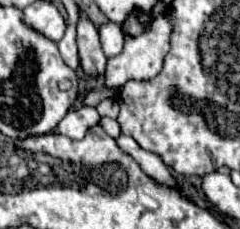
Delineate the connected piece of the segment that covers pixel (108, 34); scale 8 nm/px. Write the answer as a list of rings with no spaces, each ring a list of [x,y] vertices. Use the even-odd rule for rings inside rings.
[[[108,22],[100,28],[100,42],[102,42],[102,50],[106,54],[106,58],[114,58],[122,52],[122,44],[124,44],[124,34],[120,30],[120,24]]]

